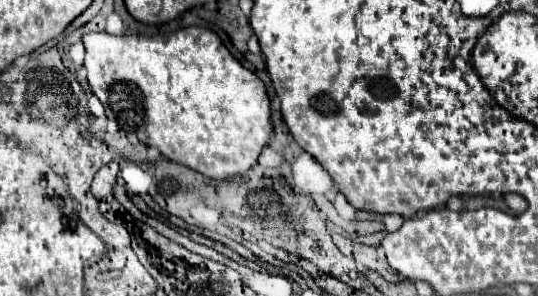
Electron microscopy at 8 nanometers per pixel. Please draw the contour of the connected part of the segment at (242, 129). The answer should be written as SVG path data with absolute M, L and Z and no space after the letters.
M186 27L186 29L172 31L172 33L152 35L152 37L148 37L148 35L110 35L106 31L100 31L100 33L86 33L82 37L82 43L86 47L84 67L88 71L90 89L100 99L100 103L104 105L106 117L116 121L122 131L136 135L142 143L158 147L164 157L168 157L172 161L178 161L178 163L182 163L182 165L186 165L186 167L190 167L190 169L194 169L194 171L198 171L198 173L202 173L206 177L210 177L210 179L226 179L226 177L232 177L232 175L246 173L256 163L256 159L258 159L262 147L268 143L270 131L272 131L272 125L270 125L270 101L268 101L268 95L266 95L266 87L252 71L242 67L232 57L232 53L224 47L224 43L218 39L218 35L212 29Z

